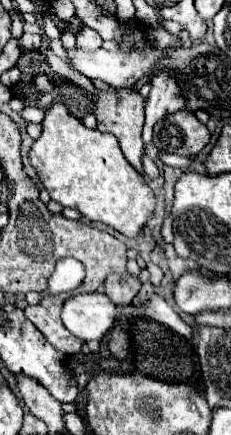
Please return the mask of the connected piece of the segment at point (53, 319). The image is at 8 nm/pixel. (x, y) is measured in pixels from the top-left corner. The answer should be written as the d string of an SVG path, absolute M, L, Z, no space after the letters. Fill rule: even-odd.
M45 294L37 306L27 306L25 316L43 332L45 338L63 354L79 354L83 340L75 338L61 322L63 296Z

